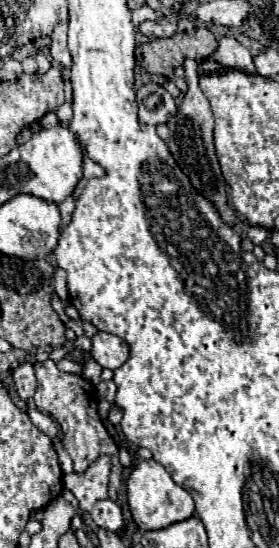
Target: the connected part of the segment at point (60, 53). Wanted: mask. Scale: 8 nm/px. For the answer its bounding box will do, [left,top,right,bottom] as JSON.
[50,23,72,67]

